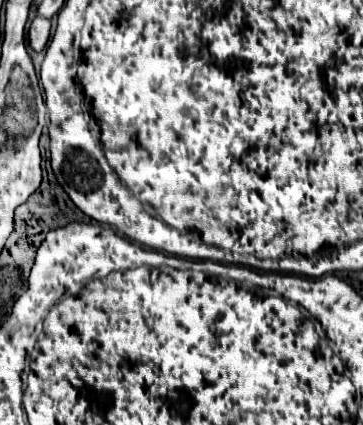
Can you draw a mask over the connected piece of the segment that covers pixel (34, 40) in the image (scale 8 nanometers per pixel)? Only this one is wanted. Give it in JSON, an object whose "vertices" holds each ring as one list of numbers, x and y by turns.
{"vertices":[[36,16,28,28,28,44,32,50,40,52,42,48,46,48,50,38,50,20,42,20,40,16]]}

